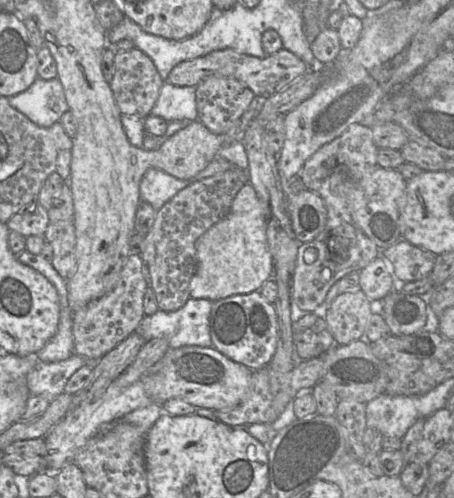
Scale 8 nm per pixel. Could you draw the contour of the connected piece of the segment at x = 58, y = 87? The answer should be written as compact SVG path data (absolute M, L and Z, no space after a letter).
M57 77L50 80L36 78L28 89L9 97L8 102L40 127L52 126L55 122L60 121L64 112L69 111L62 84Z

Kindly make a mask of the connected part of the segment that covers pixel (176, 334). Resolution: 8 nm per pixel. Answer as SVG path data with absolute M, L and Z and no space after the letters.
M190 297L186 304L176 311L158 309L153 315L145 315L135 332L140 334L146 342L154 338L164 338L170 348L182 346L212 347L209 324L212 304L213 302L208 299Z

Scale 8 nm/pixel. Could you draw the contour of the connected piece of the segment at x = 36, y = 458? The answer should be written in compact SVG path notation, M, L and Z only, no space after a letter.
M44 438L19 440L6 447L2 463L22 477L31 477L46 468L46 444Z

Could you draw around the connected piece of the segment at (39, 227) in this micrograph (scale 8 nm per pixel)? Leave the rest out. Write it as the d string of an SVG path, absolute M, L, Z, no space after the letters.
M32 202L14 214L6 224L10 231L29 237L44 235L49 223L48 211L39 202Z

